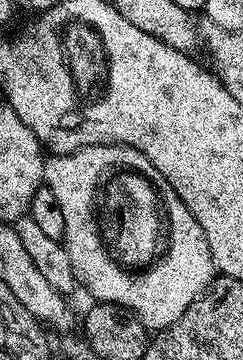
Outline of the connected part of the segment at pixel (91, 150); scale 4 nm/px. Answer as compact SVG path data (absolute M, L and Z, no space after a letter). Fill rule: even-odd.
M121 145L85 147L67 155L51 154L44 165L44 180L64 212L63 240L75 280L86 286L91 300L115 303L128 309L151 333L163 331L175 323L188 305L210 290L216 278L207 228L189 214L185 216L186 223L176 223L174 215L183 214L186 206L172 185L163 182L154 187L154 179L158 178L156 165L152 165L144 153ZM152 287L160 292L152 296Z

